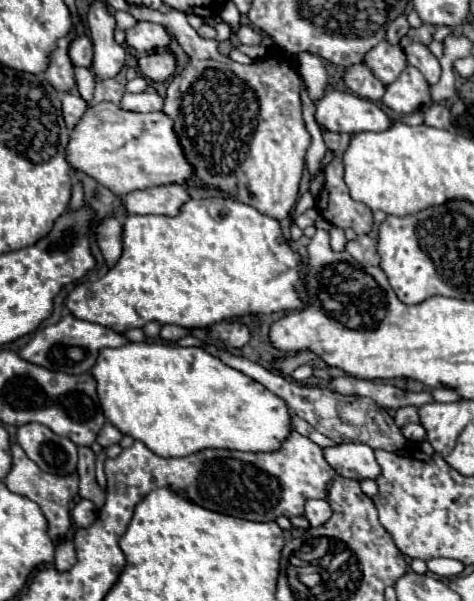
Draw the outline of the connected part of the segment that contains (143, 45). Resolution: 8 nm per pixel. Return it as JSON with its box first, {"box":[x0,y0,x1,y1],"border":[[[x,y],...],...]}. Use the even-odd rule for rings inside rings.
{"box":[126,21,170,53],"border":[[[138,21],[134,27],[126,29],[126,43],[132,49],[140,51],[140,53],[148,53],[148,51],[156,51],[156,49],[162,49],[162,47],[168,47],[170,35],[158,23]]]}

